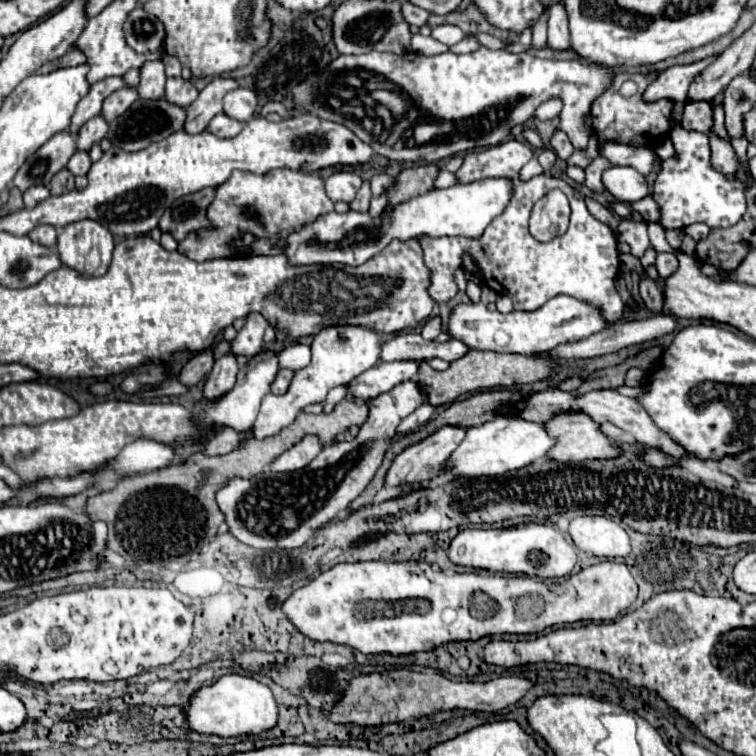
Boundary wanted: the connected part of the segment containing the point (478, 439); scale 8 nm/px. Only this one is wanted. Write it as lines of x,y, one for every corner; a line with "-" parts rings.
495,418
487,424
467,428
465,440
447,458
447,470
457,478
479,478
479,476
501,476
509,470
519,470
537,458
547,456
549,448
555,444
545,432
543,424
527,422
521,418

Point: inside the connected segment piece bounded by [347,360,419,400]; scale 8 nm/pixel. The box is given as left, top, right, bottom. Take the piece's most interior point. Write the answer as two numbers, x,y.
366,386

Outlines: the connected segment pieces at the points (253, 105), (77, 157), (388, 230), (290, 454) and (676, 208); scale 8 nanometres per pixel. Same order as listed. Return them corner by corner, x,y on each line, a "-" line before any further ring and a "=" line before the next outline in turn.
237,88
223,98
225,102
225,114
233,120
247,122
255,116
257,110
257,94
249,88
=
75,152
73,154
73,158
69,160
69,164
67,164
67,168
75,174
75,176
85,176
87,172
89,172
89,168
91,168
91,158
89,158
89,154
87,152
=
487,178
477,180
469,184
457,184
445,190
433,190
425,196
411,198
409,202
403,202
393,208
391,214
371,218
363,212
349,210
347,214
329,212
321,218
317,218
313,224
305,224
299,232
291,234
287,238
287,250
291,264
349,264
349,266
361,266
371,256
381,252
391,240
409,240
417,238
421,234
427,234
431,238
441,236
465,236
475,238
483,236
487,224
495,220
495,216
501,216
507,204
511,202
511,180
507,178
=
305,436
299,444
295,444
293,448
289,448
287,452
283,452
273,464
271,470
273,472
293,472
293,470
301,470
305,468
321,450
321,444
317,440
317,436
=
675,126
669,138
675,146
675,156
663,160
663,170
657,174
653,186
653,198
661,206
661,226
685,228
703,222
709,228
729,228
737,224
745,214
745,192
739,180
711,168
709,138
703,132
687,132
681,126

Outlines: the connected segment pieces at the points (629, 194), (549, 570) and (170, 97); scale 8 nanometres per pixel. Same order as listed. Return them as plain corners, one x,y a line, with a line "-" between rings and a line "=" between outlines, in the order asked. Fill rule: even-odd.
613,166
605,170
603,184
619,202
627,204
643,200
649,194
645,176
629,166
=
535,522
505,530
485,530
485,528
463,530
451,540
447,554
451,562
459,566
485,568
491,572
505,572
505,574
529,574
539,578
567,576
577,562
575,548
563,538
559,530
=
167,78
167,86
165,86
165,100
177,106
187,108
195,98
197,98
197,90
189,80
183,78

